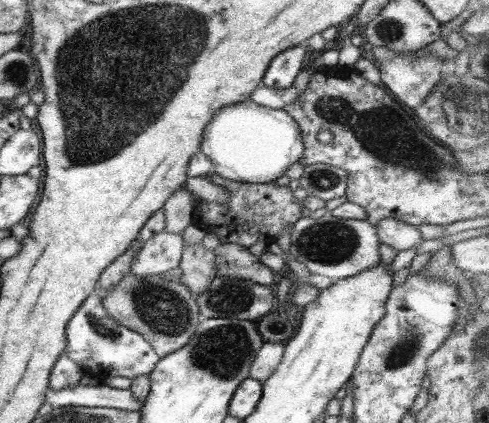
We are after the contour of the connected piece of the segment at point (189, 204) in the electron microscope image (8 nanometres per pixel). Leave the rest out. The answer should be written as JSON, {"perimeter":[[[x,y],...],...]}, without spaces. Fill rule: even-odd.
{"perimeter":[[[180,187],[175,195],[166,199],[161,208],[165,214],[166,232],[182,234],[189,225],[194,225],[195,201],[187,187]]]}

